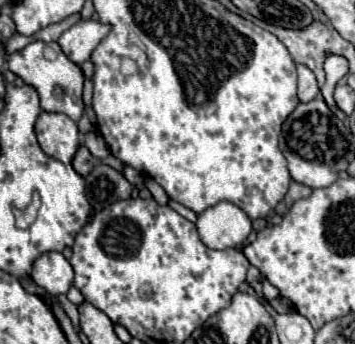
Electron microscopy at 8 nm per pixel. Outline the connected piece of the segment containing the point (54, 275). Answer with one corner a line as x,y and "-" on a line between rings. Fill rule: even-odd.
49,252
39,256
33,262
29,276
35,280
35,284
43,286
49,294
55,296
67,294
67,290
73,284
73,268
59,252

